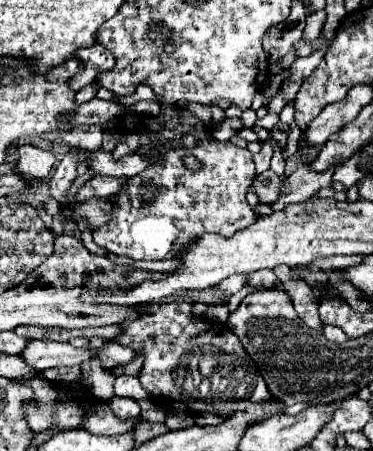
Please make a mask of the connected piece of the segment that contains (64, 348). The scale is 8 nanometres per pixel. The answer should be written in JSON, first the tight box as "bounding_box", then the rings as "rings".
{"bounding_box":[21,341,91,371],"rings":[[[27,341],[27,347],[21,351],[21,359],[27,361],[37,371],[45,371],[57,365],[81,365],[91,355],[91,349],[75,349],[69,343],[55,341]]]}

